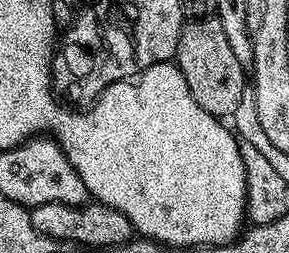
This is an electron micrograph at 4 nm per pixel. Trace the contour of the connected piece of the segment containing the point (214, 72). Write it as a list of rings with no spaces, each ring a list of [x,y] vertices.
[[[214,17],[192,19],[180,29],[180,40],[174,52],[174,62],[180,68],[182,77],[190,89],[190,97],[198,101],[206,113],[217,117],[232,117],[238,105],[246,98],[244,75],[246,68],[234,57],[222,21]]]

